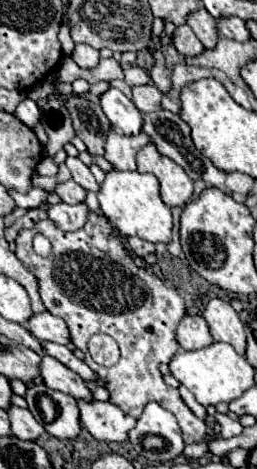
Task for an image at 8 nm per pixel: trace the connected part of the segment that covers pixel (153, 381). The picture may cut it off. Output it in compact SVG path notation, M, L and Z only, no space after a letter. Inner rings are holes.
M88 212L86 224L74 232L60 230L52 220L40 220L34 228L18 232L16 258L36 276L46 310L66 322L72 344L84 352L84 362L94 370L96 378L104 382L112 404L138 418L144 406L154 400L176 416L186 444L216 438L218 434L192 414L180 398L178 388L170 388L158 370L160 364L170 362L180 348L176 342L176 326L186 314L184 298L176 290L170 290L156 274L138 268L128 256L124 242L122 236L114 234L106 216ZM36 234L44 234L52 242L52 256L42 258L32 250ZM94 334L116 338L120 346L118 364L102 368L92 360L86 344Z

